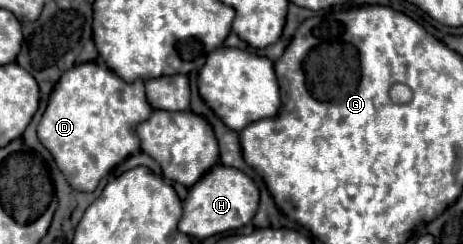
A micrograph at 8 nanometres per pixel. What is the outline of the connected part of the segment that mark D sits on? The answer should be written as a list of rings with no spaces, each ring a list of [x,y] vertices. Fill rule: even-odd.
[[[83,62],[75,64],[71,70],[67,70],[61,78],[59,84],[55,84],[49,104],[43,112],[43,118],[37,126],[37,134],[41,144],[53,154],[59,170],[67,178],[67,182],[83,192],[93,192],[103,176],[107,176],[119,162],[123,162],[127,156],[139,152],[139,138],[137,138],[137,124],[147,120],[147,116],[153,112],[151,104],[147,102],[145,96],[145,86],[143,80],[135,82],[125,82],[123,78],[115,76],[103,62]]]

